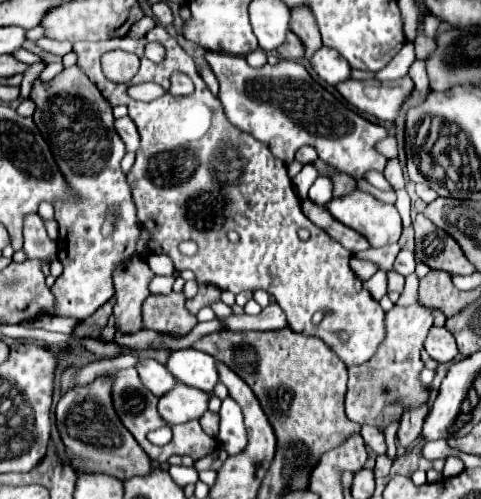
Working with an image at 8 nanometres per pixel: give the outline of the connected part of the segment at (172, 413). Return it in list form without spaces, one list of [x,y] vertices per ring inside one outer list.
[[[178,383],[172,391],[160,397],[158,411],[170,423],[186,423],[192,419],[200,419],[208,411],[208,393]]]

